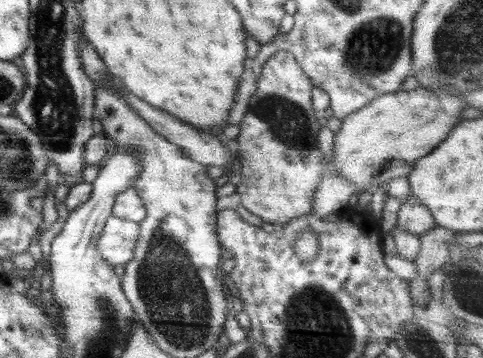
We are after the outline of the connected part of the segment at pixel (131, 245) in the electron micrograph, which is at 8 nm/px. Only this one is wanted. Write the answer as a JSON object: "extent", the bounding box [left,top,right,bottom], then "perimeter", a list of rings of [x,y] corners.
{"extent":[96,217,140,267],"perimeter":[[[117,217],[106,219],[100,239],[96,241],[98,254],[113,267],[128,264],[134,256],[136,241],[140,235],[139,222]]]}

